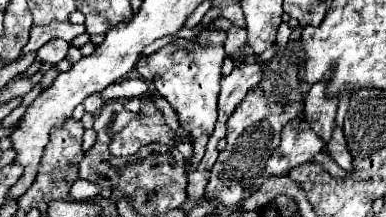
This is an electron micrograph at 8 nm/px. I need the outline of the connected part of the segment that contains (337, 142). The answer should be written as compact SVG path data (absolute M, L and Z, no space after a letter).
M340 127L334 129L332 141L328 141L328 145L324 147L324 153L326 153L330 159L334 159L342 169L348 171L348 169L352 167L352 157L350 157L350 153L348 153L348 149L346 149L346 139L344 139Z

